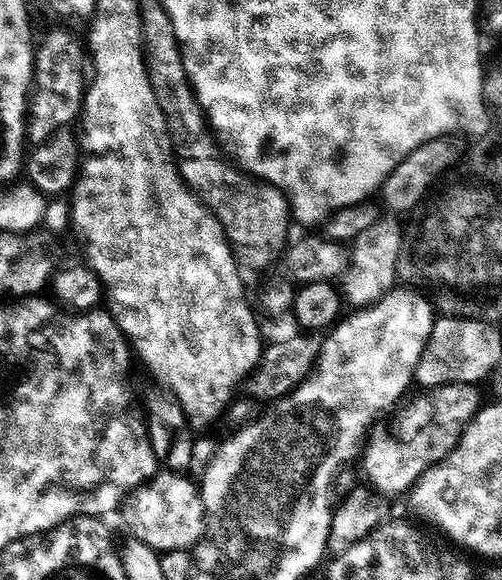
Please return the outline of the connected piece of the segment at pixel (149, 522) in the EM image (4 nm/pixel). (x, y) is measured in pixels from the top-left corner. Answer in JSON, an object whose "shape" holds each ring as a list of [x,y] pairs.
{"shape":[[[159,470],[147,483],[134,488],[120,505],[122,520],[130,527],[129,535],[144,542],[161,554],[168,550],[190,550],[206,535],[206,511],[202,494],[194,484],[178,470]]]}

